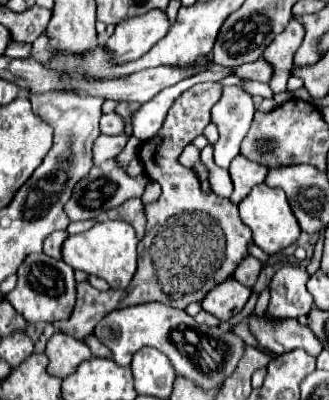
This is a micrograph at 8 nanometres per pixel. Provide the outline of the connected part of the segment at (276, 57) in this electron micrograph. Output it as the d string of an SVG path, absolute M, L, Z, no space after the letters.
M291 20L287 28L279 36L275 36L275 40L265 48L263 58L269 60L275 68L273 80L269 82L275 94L287 90L287 78L289 68L293 66L293 54L301 46L303 38L305 38L305 26L297 20Z

